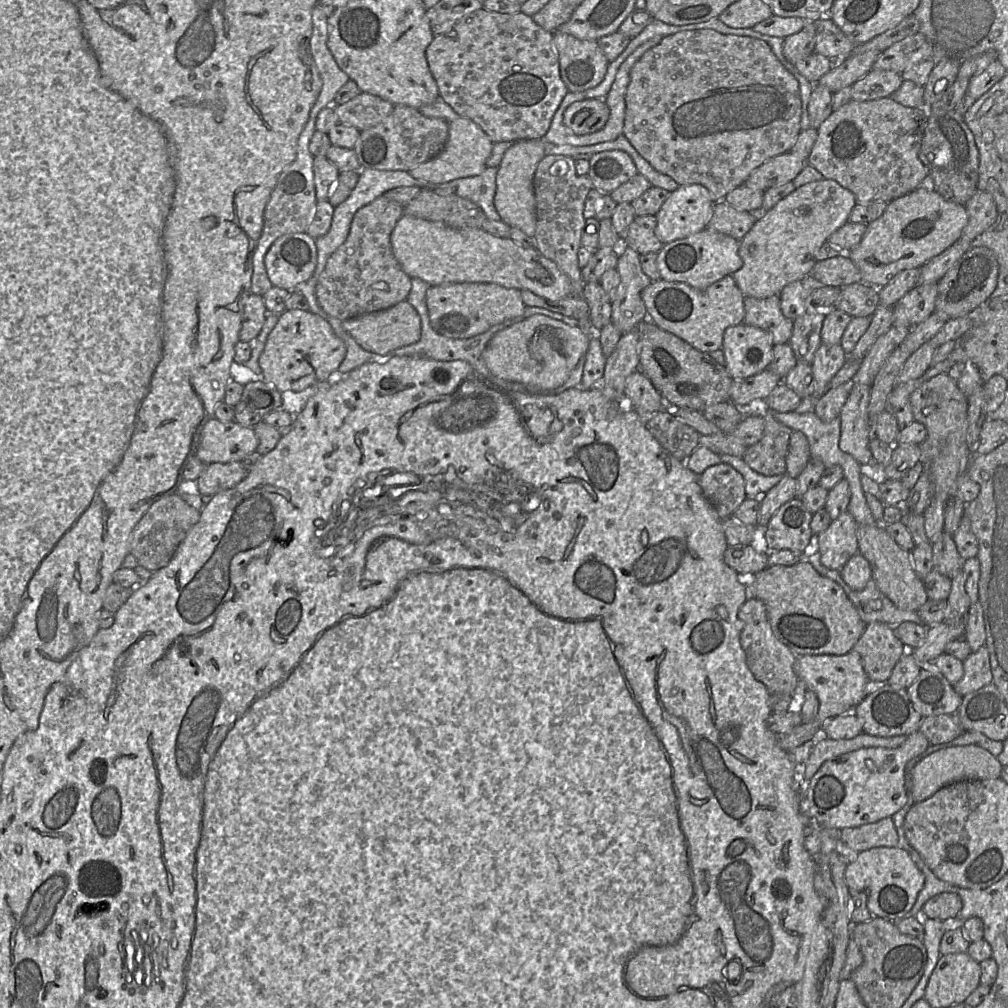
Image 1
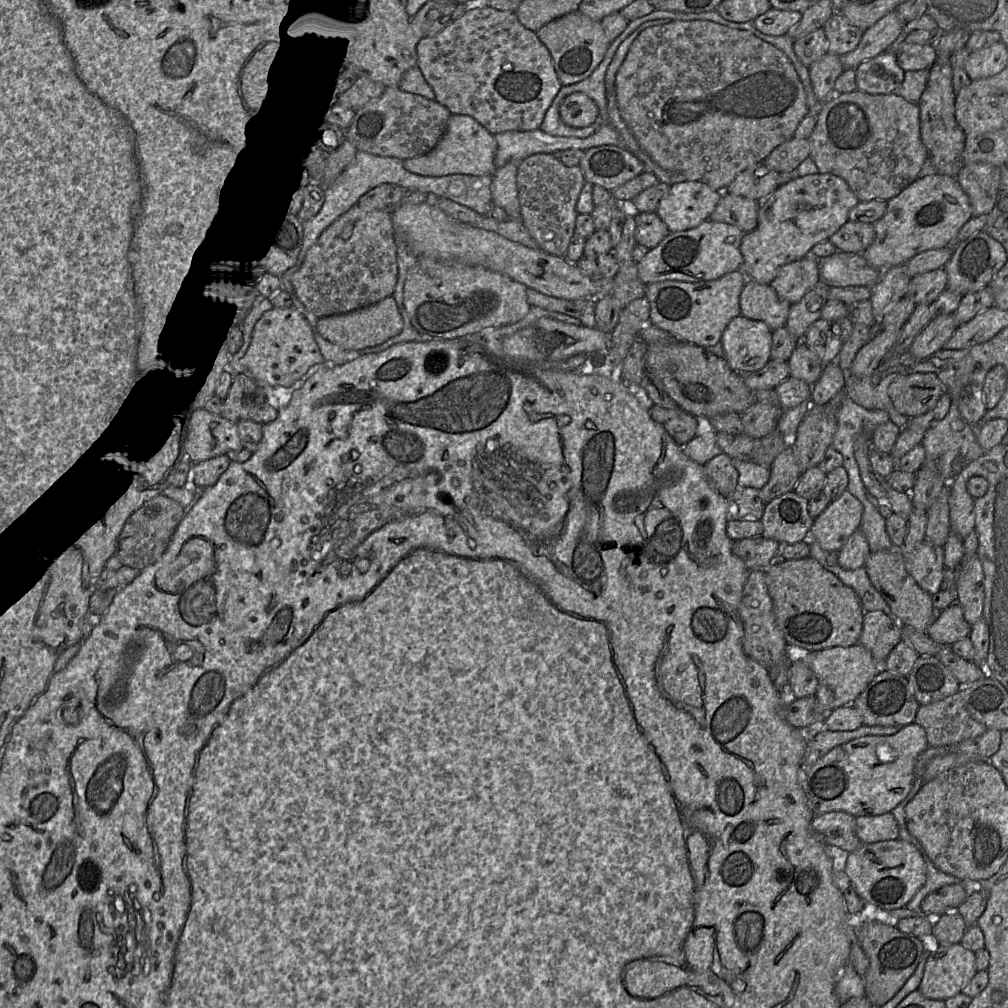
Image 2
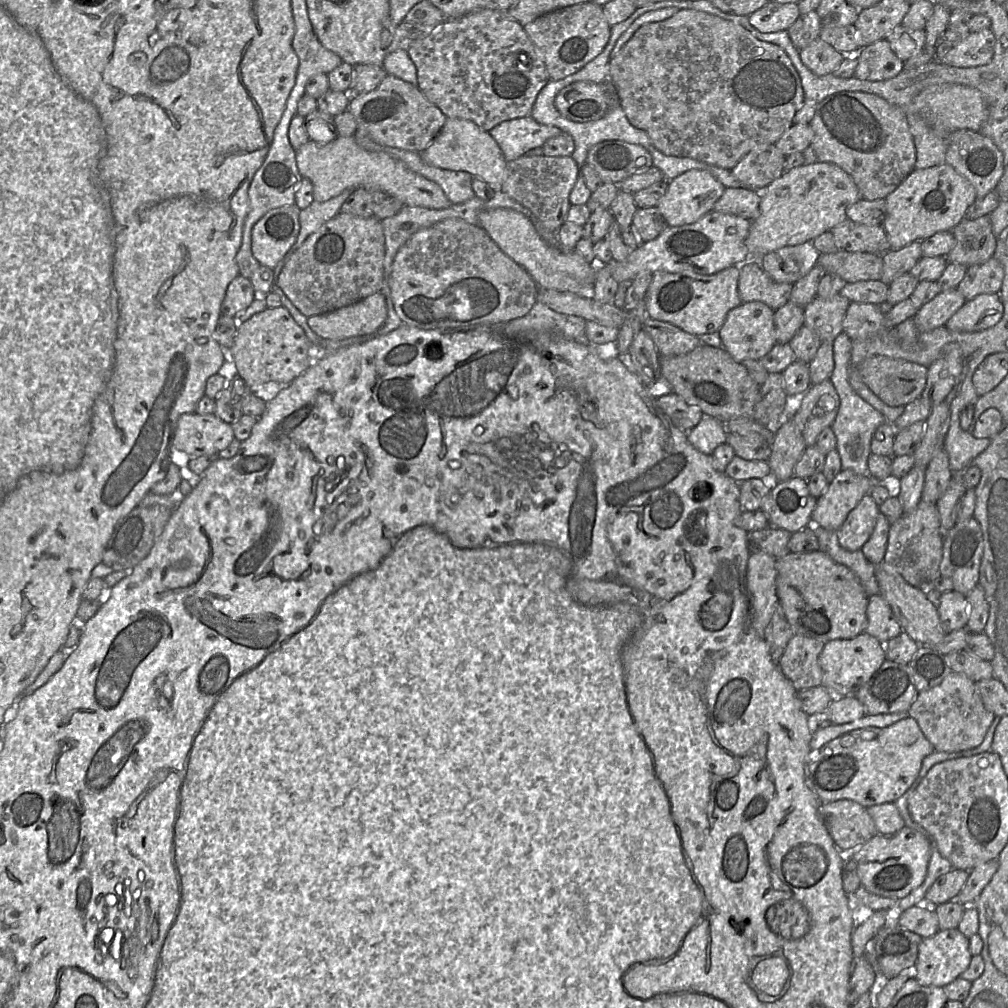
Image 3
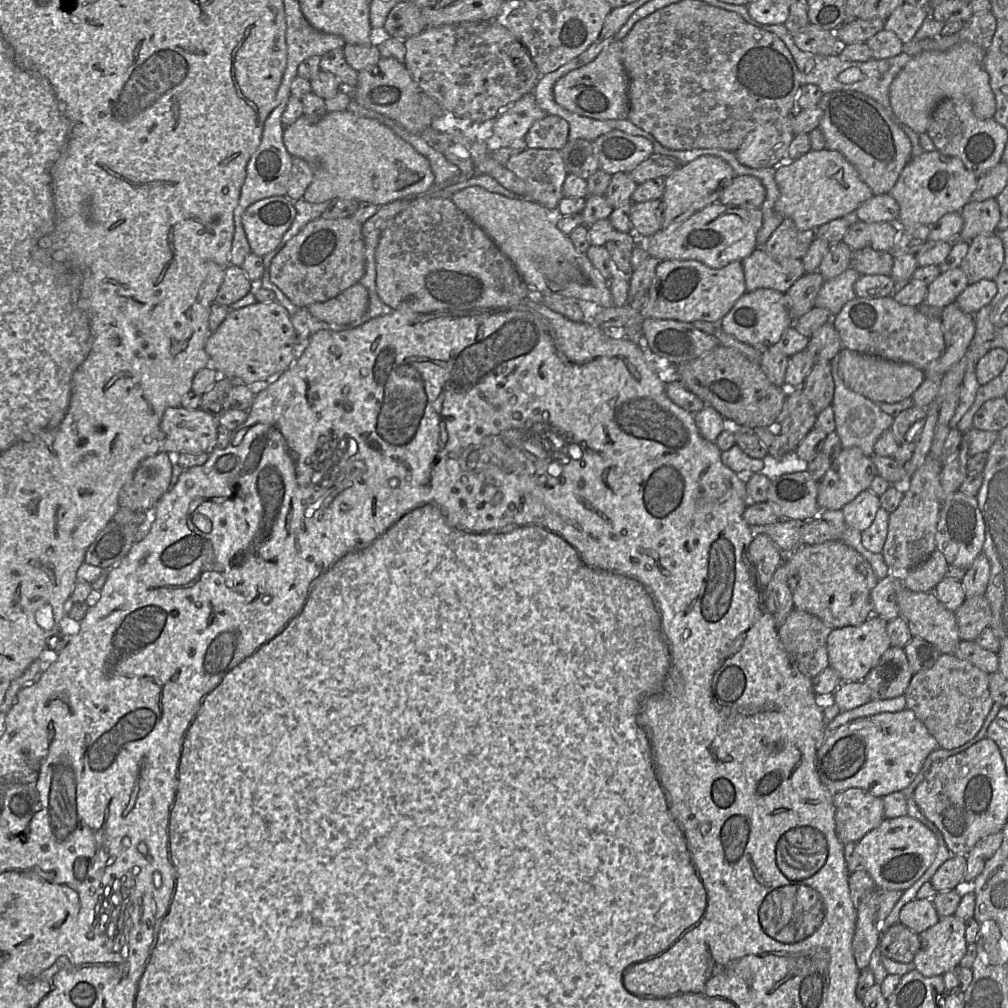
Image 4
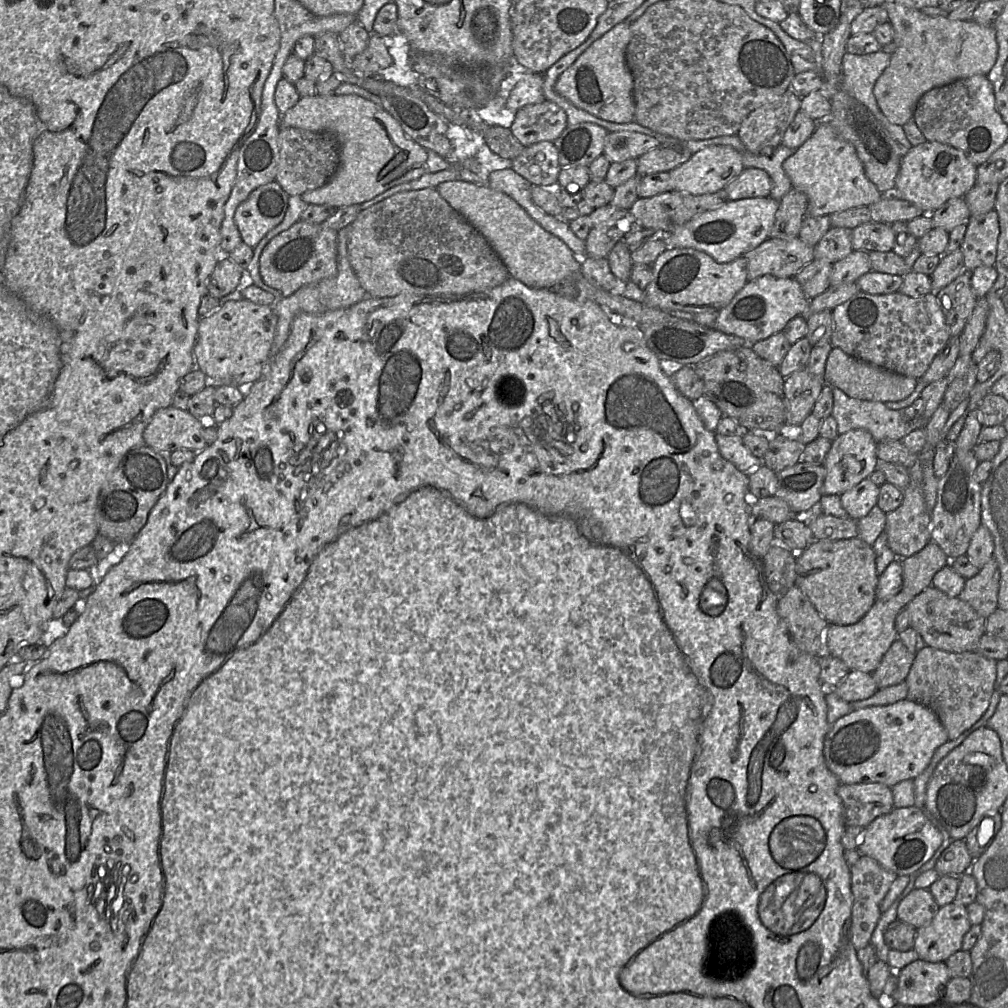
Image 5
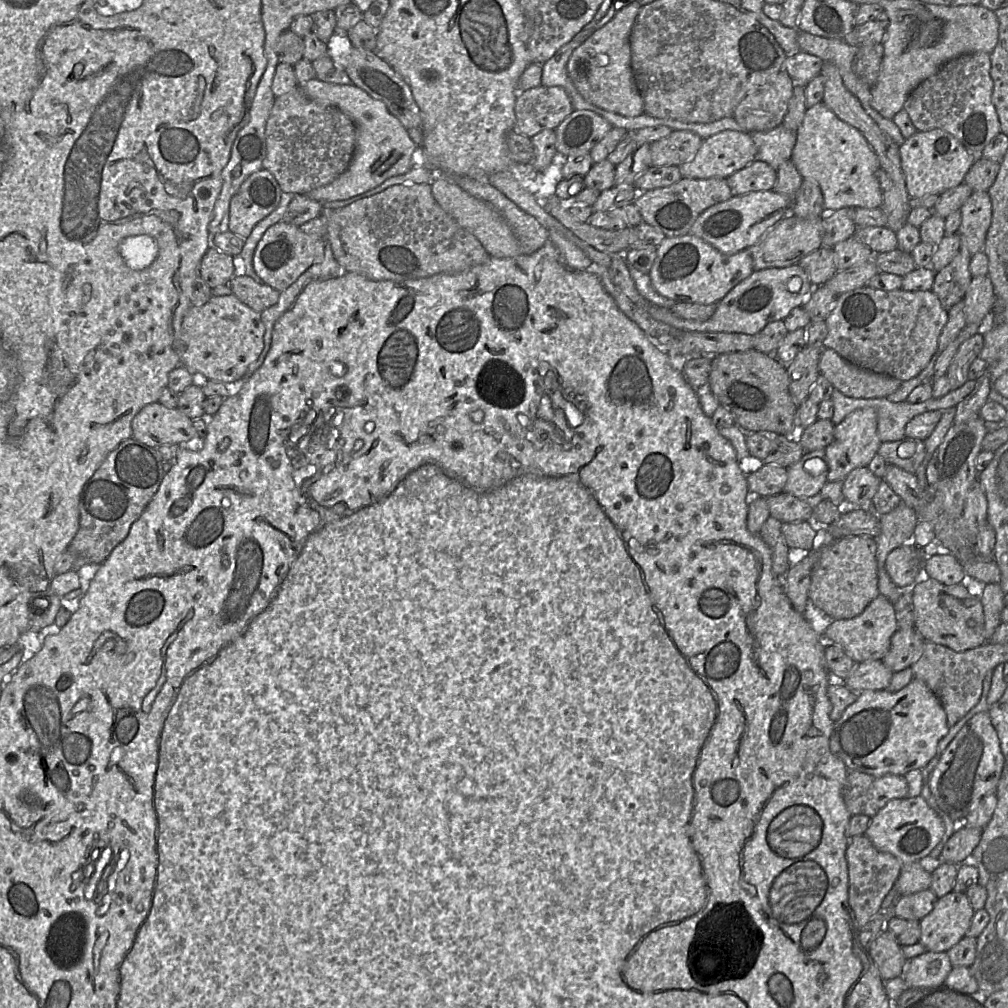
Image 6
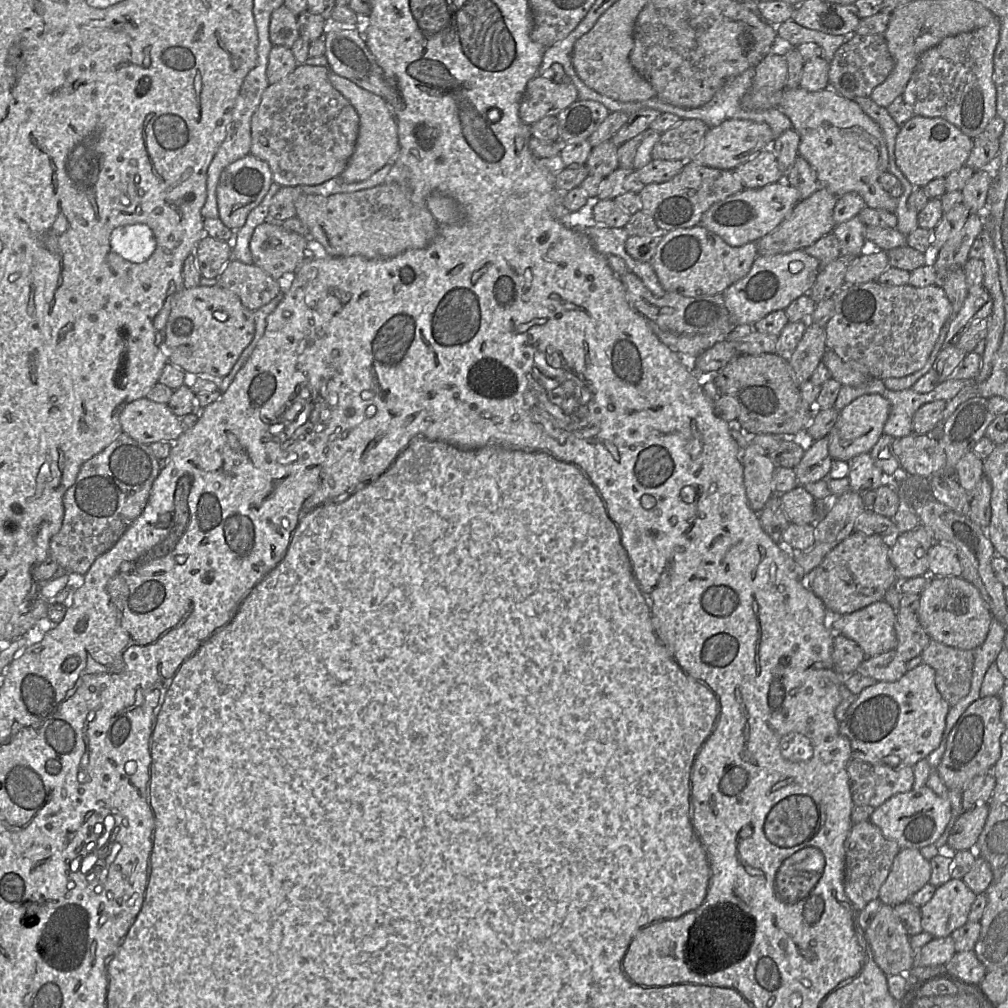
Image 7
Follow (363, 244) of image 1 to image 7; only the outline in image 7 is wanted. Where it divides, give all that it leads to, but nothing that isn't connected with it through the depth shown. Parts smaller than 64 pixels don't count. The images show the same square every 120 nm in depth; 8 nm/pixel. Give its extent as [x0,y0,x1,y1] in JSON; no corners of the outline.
[249,221,317,281]

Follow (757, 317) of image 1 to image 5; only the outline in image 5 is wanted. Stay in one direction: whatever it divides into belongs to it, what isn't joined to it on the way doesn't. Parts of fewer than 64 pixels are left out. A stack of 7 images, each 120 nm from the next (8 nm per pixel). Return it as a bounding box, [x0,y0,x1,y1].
[744,237,814,280]

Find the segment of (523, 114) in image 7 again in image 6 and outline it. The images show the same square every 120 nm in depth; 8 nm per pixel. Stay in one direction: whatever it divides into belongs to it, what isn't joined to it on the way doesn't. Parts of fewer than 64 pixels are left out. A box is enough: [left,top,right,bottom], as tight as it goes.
[514,85,573,138]

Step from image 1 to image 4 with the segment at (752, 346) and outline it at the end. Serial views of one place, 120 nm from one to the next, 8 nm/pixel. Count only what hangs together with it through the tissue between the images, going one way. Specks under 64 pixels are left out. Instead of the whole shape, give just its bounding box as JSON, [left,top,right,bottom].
[719,288,794,352]

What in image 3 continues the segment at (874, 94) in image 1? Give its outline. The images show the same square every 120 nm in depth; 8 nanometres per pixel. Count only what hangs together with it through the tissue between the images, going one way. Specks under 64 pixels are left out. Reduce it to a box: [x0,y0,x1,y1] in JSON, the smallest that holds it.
[855,38,904,81]

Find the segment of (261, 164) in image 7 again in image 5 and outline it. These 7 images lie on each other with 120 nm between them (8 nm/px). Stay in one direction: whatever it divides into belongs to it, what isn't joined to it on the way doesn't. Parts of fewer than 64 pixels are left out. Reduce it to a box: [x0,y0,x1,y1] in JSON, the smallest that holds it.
[234,180,289,248]

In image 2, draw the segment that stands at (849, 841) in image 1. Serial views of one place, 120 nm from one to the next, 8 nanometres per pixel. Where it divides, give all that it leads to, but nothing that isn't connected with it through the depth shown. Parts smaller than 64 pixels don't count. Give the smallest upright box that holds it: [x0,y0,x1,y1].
[856,812,899,844]

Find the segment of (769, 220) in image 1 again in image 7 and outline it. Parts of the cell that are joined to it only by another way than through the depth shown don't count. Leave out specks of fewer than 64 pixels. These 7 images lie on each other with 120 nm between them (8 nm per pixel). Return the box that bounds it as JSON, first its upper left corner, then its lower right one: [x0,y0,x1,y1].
[777,86,898,213]

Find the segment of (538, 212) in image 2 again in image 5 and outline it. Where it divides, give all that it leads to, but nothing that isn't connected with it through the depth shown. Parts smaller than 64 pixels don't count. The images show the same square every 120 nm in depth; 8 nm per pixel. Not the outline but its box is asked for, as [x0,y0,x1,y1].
[511,141,561,186]

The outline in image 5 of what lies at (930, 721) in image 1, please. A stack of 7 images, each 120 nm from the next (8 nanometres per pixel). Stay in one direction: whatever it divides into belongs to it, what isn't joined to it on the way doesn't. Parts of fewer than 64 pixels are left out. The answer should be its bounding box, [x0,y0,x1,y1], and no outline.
[905,645,998,740]

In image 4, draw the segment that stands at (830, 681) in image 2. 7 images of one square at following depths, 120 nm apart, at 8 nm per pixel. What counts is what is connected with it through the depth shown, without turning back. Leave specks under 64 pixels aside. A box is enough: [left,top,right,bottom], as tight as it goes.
[827,614,891,682]

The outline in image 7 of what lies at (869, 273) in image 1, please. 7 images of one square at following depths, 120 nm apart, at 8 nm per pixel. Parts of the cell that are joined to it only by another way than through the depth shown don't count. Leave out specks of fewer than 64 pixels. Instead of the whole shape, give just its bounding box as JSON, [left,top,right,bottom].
[895,115,973,188]

